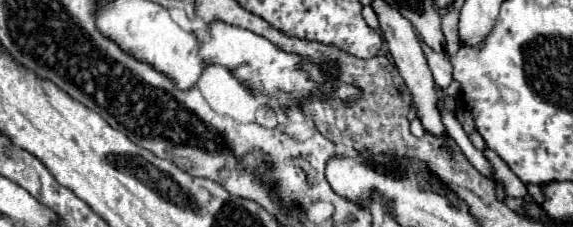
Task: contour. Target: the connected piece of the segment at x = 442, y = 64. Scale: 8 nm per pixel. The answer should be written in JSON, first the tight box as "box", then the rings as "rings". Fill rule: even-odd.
{"box":[419,40,453,88],"rings":[[[419,40],[421,48],[423,48],[423,54],[425,54],[425,60],[429,64],[429,70],[435,78],[435,84],[441,86],[441,88],[447,88],[449,82],[453,80],[451,78],[451,62],[449,62],[449,56],[445,52],[435,52],[431,50],[423,40]]]}

